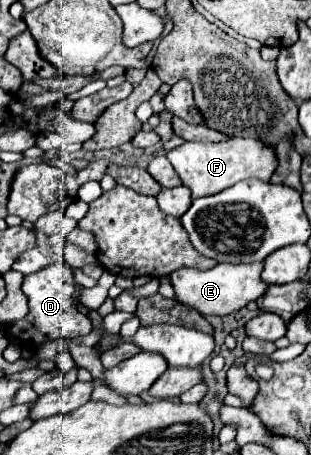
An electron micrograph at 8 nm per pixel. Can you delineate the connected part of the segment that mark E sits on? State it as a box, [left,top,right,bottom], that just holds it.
[170,263,268,315]

